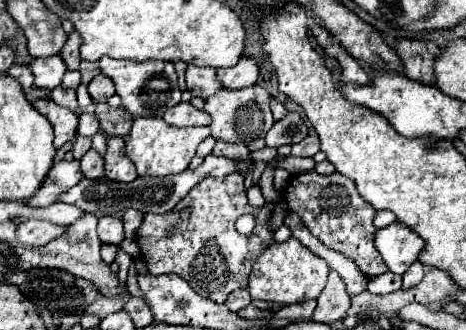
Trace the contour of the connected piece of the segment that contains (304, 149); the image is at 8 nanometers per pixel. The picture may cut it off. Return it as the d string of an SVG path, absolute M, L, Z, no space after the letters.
M305 137L301 143L291 145L291 155L293 157L313 157L319 151L319 139L317 137Z

